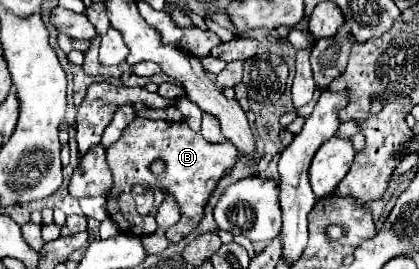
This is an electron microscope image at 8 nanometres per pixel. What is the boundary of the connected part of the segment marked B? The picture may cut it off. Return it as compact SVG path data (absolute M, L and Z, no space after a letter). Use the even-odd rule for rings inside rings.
M135 118L129 126L125 126L121 138L109 148L105 148L105 156L113 174L113 188L109 190L105 204L111 220L121 228L123 234L133 234L133 236L153 234L157 230L155 214L151 212L147 216L139 216L129 196L129 190L133 184L149 188L155 196L155 208L157 208L163 200L163 186L165 186L167 194L173 196L181 208L181 220L165 232L169 242L179 242L199 224L203 208L213 188L217 186L221 174L225 174L225 170L229 170L237 162L237 150L231 142L211 144L199 132L193 132L185 122L175 124L175 122L145 120L145 118ZM155 160L165 162L163 174L151 172L151 164Z

